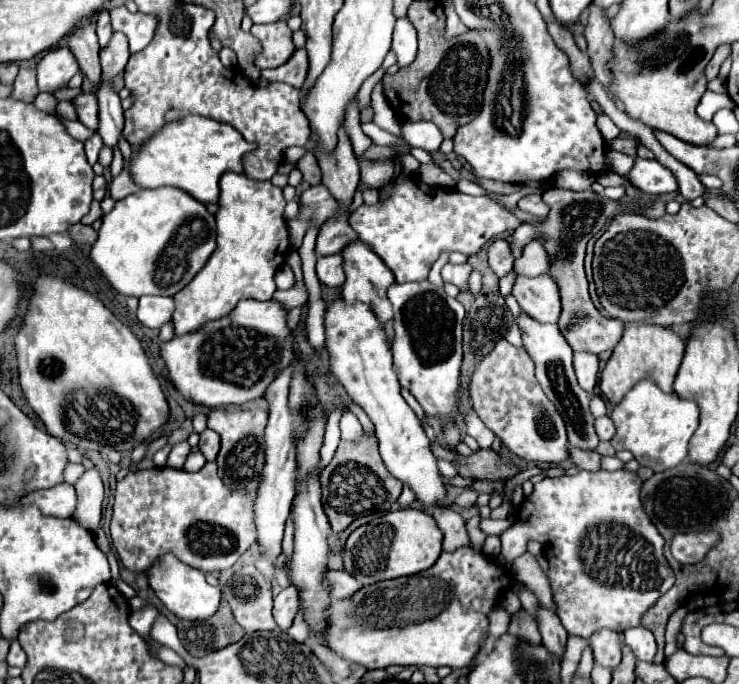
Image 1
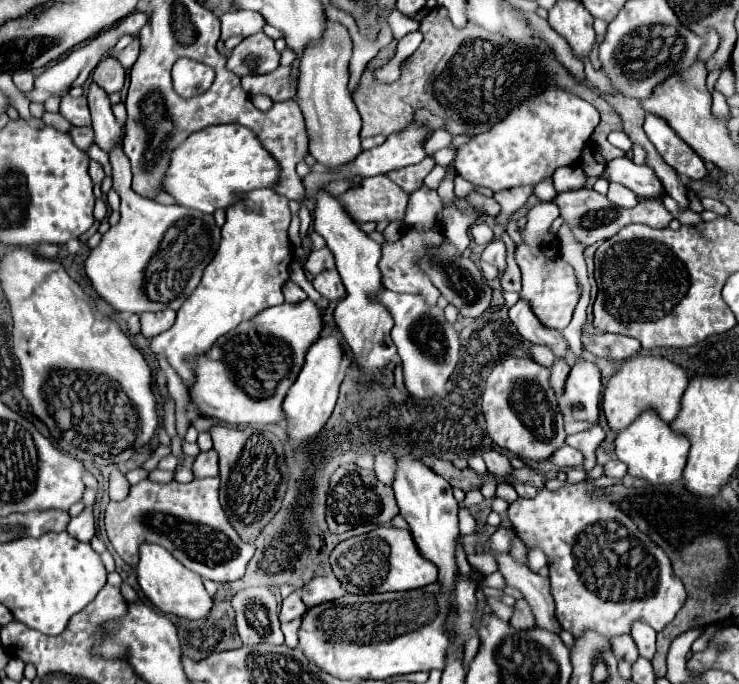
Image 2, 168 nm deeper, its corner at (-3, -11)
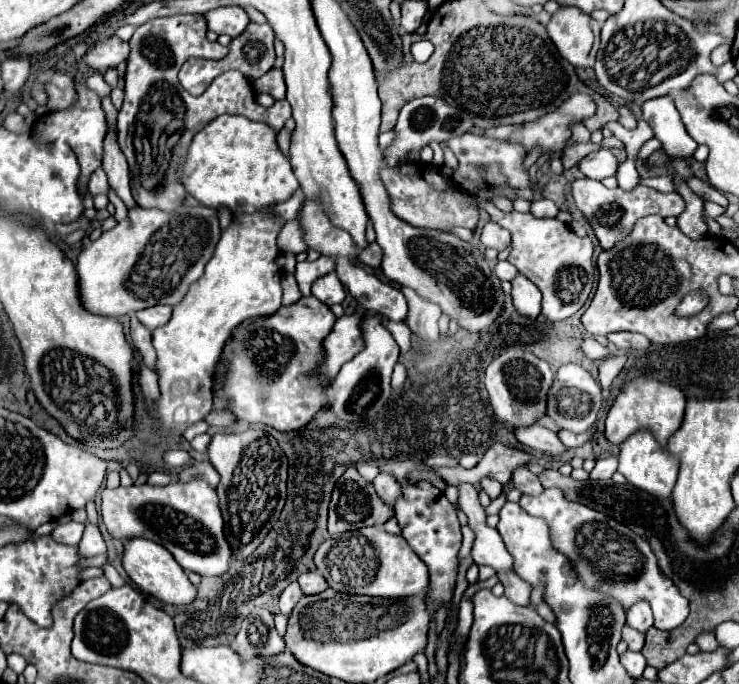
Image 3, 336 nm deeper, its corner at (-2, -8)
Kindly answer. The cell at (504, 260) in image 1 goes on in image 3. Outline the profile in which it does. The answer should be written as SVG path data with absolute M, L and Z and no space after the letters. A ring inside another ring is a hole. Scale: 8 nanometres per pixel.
M488 221L482 229L482 235L480 235L480 241L484 247L494 247L498 251L504 251L508 245L510 245L510 233L504 231L498 223L494 221Z

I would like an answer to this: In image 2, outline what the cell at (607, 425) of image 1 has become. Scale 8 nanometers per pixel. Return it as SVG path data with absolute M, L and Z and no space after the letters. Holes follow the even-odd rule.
M593 426L591 430L567 436L567 444L581 450L584 456L583 468L588 473L596 465L596 455L599 444L605 440L605 432L601 426Z

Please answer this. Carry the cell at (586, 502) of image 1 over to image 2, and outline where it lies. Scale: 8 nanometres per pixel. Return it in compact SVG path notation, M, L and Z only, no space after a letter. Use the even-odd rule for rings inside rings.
M591 478L557 490L541 488L531 500L517 498L509 506L509 520L527 548L541 548L547 554L555 614L563 630L571 632L575 638L581 638L585 632L597 632L611 639L630 634L631 624L641 620L659 632L683 606L685 588L675 576L665 552L661 552L649 536L637 530L633 520L629 520L629 516L625 516L603 490L605 488L595 486Z

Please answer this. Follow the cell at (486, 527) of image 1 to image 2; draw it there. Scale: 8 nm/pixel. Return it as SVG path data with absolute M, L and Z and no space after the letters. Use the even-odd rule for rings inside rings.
M466 508L459 511L460 535L470 535L476 530L476 520L471 516L470 511Z

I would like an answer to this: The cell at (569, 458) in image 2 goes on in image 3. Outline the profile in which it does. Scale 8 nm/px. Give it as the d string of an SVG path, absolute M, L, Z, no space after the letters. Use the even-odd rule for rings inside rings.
M530 425L528 429L514 429L514 437L520 443L528 445L530 449L536 449L536 451L542 451L542 453L560 455L560 453L566 451L566 447L556 437L556 433L552 433L546 427L540 427L540 425Z

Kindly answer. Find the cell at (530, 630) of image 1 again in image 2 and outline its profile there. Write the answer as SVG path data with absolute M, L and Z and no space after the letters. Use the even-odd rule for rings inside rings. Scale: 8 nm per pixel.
M517 600L513 608L515 608L515 612L513 612L511 620L509 620L509 624L513 624L513 628L529 630L529 628L535 626L535 618L533 618L531 608L529 608L529 604L525 600Z

